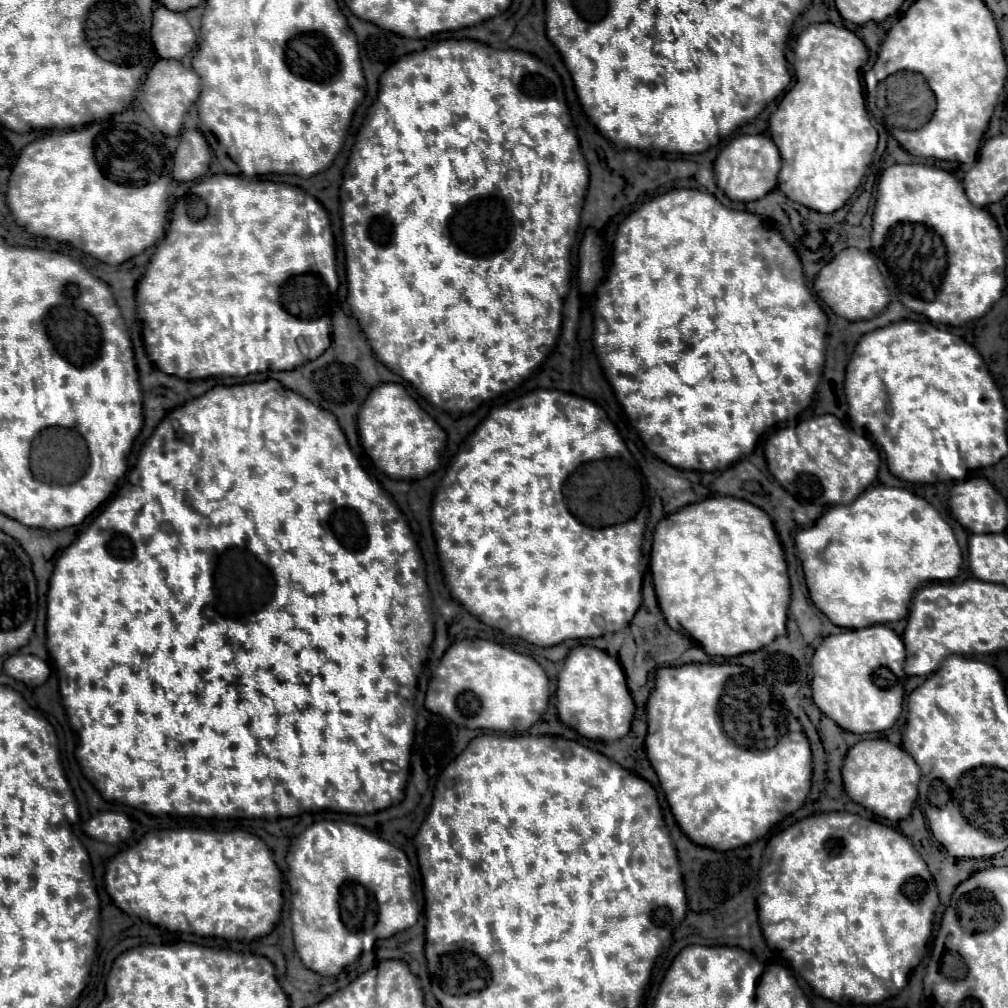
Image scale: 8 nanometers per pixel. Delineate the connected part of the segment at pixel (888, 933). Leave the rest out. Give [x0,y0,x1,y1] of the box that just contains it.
[756,812,938,1005]

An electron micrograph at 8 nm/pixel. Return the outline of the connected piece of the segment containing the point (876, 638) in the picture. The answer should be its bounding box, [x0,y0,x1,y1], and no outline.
[812,624,906,733]

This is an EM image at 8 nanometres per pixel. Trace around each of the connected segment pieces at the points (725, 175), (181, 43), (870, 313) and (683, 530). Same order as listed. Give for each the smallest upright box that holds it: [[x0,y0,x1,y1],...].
[[714,135,780,201],[152,5,196,59],[814,247,890,321],[650,497,790,655]]

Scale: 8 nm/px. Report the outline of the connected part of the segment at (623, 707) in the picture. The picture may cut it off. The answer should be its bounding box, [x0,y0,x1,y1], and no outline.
[558,645,634,741]

